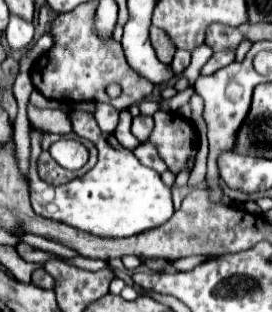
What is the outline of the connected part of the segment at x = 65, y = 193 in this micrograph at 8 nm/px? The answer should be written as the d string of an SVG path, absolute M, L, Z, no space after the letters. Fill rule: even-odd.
M62 105L62 111L70 115L73 131L79 137L100 145L100 159L86 175L60 187L42 181L38 177L38 165L30 167L30 201L34 213L100 237L130 237L164 225L172 217L174 205L172 189L162 181L162 177L144 167L132 151L116 141L112 133L102 133L92 115L72 111L68 105Z

